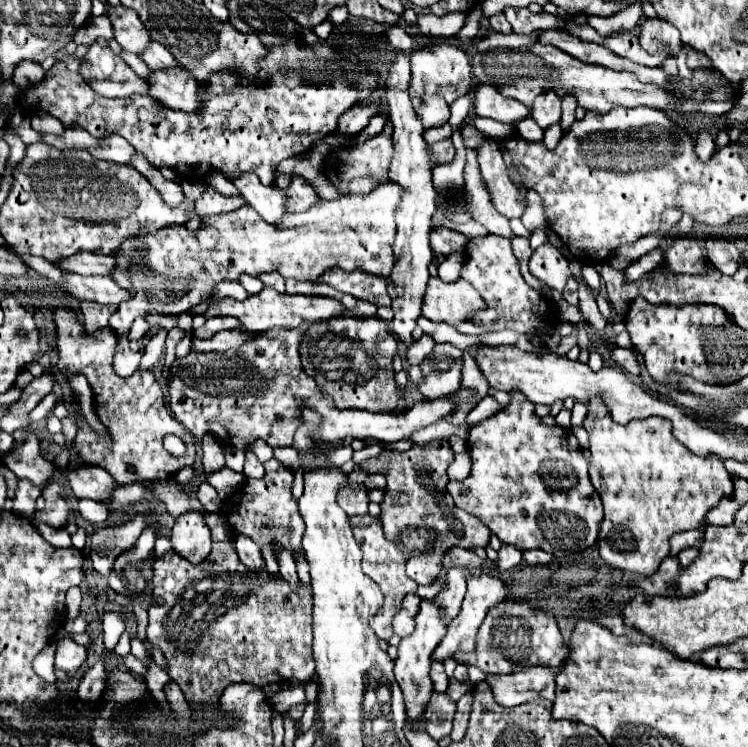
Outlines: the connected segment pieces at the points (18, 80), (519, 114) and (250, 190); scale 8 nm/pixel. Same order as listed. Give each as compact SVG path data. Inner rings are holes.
M24 60L24 62L20 62L20 66L16 66L16 70L12 74L12 84L18 88L26 88L28 84L42 80L42 76L44 76L44 70L40 64Z
M490 84L478 86L476 100L474 100L474 112L478 116L494 118L496 122L508 122L508 124L516 124L518 120L522 120L530 114L530 110L522 102L518 102L514 98L504 98Z
M246 173L230 181L266 222L280 222L286 214L286 190L280 186L264 186L254 173Z

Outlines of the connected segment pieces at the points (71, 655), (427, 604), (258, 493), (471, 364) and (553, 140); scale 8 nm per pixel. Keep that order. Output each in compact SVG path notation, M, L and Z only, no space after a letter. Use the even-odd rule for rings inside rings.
M64 632L62 638L56 638L56 660L54 668L64 670L68 674L76 672L86 660L86 646L72 640L70 632Z
M422 600L420 602L420 612L416 616L416 628L410 636L402 638L398 644L398 658L394 662L394 676L402 688L404 700L406 700L406 714L408 722L416 722L422 718L422 712L428 704L428 698L432 694L432 682L430 682L430 656L434 648L442 642L446 634L446 624L442 620L444 610L434 604L434 600Z
M280 466L274 472L266 472L266 476L260 480L248 480L248 484L244 486L244 496L238 498L236 508L230 516L232 528L250 536L256 544L270 544L276 550L286 548L292 554L302 552L300 532L304 532L304 520L298 512L298 504L296 504L292 492L290 492L292 480L294 480L292 470L288 470L284 466Z
M478 344L478 346L470 346L470 348L466 348L464 350L464 368L462 368L462 386L466 386L466 388L474 388L476 390L476 394L474 394L474 398L472 398L472 402L468 402L468 404L462 404L460 408L462 410L466 410L466 412L470 412L484 396L488 396L488 380L480 374L480 366L478 366L478 362L476 362L476 358L474 358L474 354L478 352L478 350L482 350L482 348L486 348L484 344Z
M556 124L556 126L550 126L548 130L544 130L544 146L548 148L548 150L554 150L556 148L556 144L558 144L558 140L562 138L562 128Z

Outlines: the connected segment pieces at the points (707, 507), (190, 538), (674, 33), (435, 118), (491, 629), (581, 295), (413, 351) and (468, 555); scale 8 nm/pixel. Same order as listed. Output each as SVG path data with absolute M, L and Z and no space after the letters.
M600 398L588 400L588 414L584 428L590 434L590 480L604 502L604 520L600 522L598 546L602 560L622 572L652 576L660 562L670 554L670 538L678 532L704 528L706 514L722 500L732 496L732 476L718 458L700 458L680 444L672 432L670 422L658 416L638 420L626 426L614 424Z
M192 510L178 516L170 538L172 538L174 550L180 556L188 558L192 564L202 562L212 550L212 538L210 538L210 528L206 524L206 512Z
M646 20L642 24L642 32L640 32L640 46L648 52L648 54L656 54L656 52L668 52L672 56L678 54L682 42L680 42L680 32L664 22L664 20Z
M424 96L424 98L414 98L414 110L422 120L424 128L434 128L442 126L450 118L448 104L440 96Z
M504 600L490 608L486 620L482 622L476 638L476 650L462 654L462 662L478 666L482 672L508 674L516 670L528 670L532 666L560 668L568 656L568 646L560 634L560 628L552 614L532 610L528 604Z
M574 278L574 280L578 282L578 308L584 316L584 320L588 324L592 324L596 330L604 330L606 328L606 318L600 314L592 290L584 284L582 278Z
M424 334L420 340L416 340L414 342L414 346L412 348L408 348L408 362L410 364L420 364L430 352L432 352L432 348L434 348L434 338L432 336L428 336L428 334Z
M452 546L442 556L442 568L452 568L452 566L484 566L484 560L474 556L470 550Z

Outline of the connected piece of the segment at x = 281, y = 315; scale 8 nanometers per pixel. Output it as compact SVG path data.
M264 288L256 296L248 296L244 301L233 298L223 298L217 303L220 315L238 318L248 330L252 332L264 332L270 328L298 328L304 320L330 320L340 314L344 314L344 304L336 298L328 296L290 296L280 294L274 288Z

